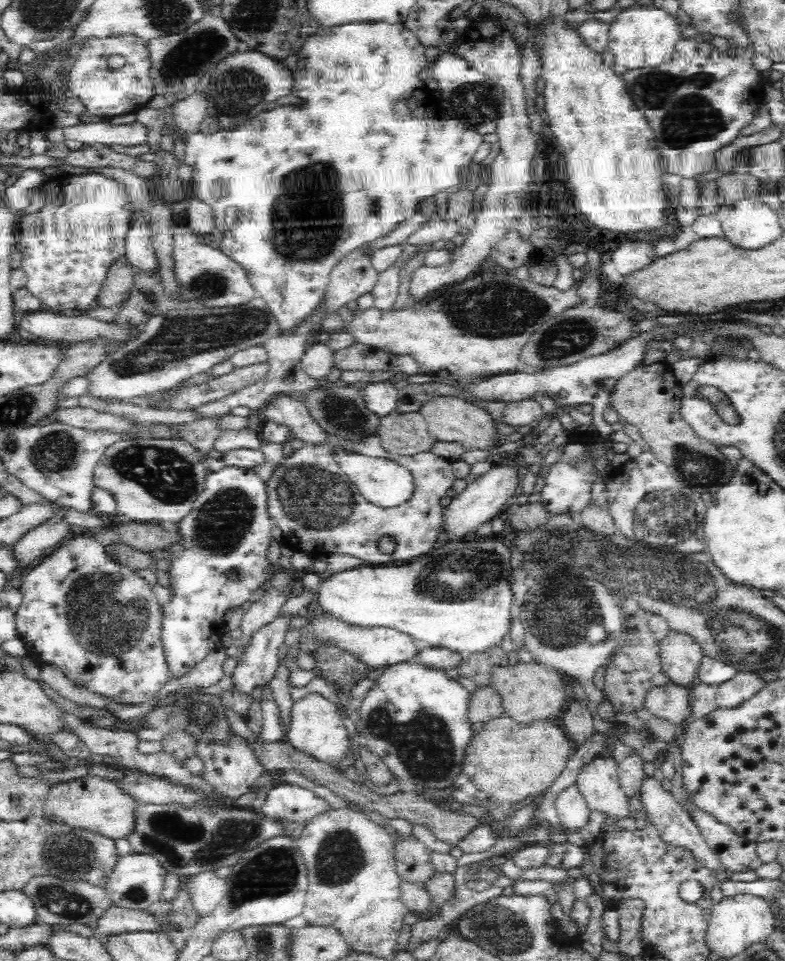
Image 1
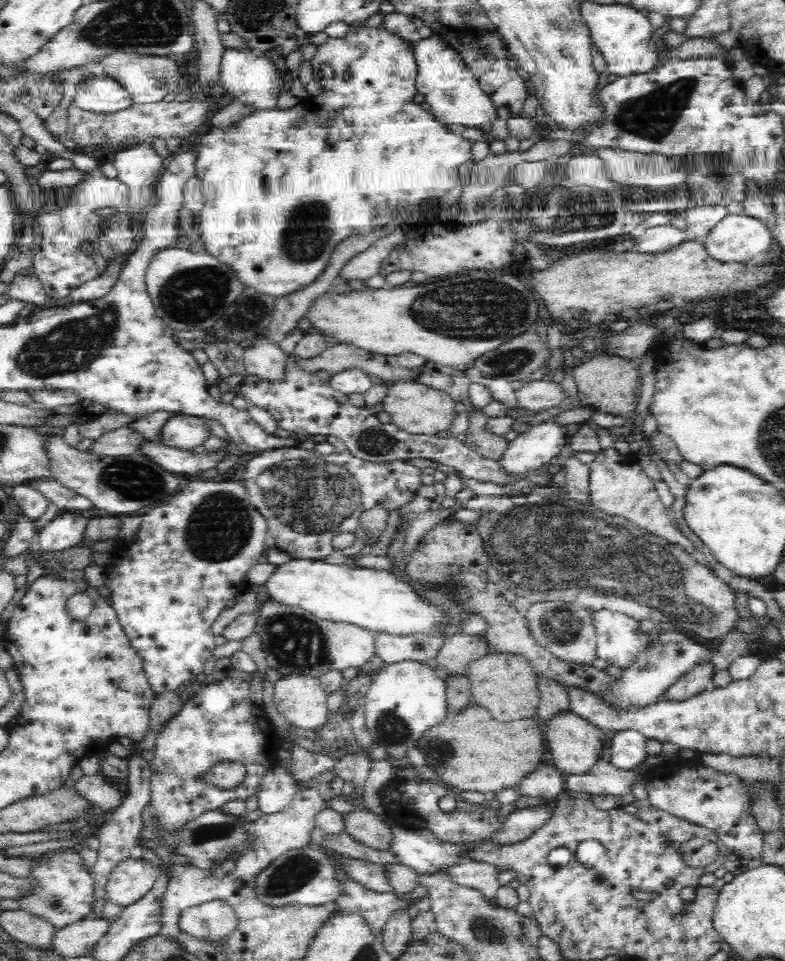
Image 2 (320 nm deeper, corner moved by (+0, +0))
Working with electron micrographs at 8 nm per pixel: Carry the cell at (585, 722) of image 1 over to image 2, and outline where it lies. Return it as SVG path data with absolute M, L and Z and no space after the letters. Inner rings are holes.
M541 676L538 680L538 685L540 701L536 717L542 723L550 720L550 718L554 718L554 716L558 716L558 714L571 712L568 690L556 682Z

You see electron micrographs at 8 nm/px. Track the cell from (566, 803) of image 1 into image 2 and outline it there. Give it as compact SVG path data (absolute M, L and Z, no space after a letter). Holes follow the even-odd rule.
M542 764L536 771L528 774L518 787L520 793L530 798L548 800L551 804L566 790L566 775L554 765Z

